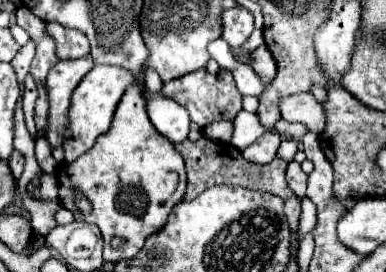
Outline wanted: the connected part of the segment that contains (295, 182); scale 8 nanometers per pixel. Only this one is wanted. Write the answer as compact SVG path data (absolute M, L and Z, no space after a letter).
M289 162L286 171L286 180L289 182L291 188L297 188L299 186L299 194L305 194L305 188L307 188L307 174L301 170L299 162Z

